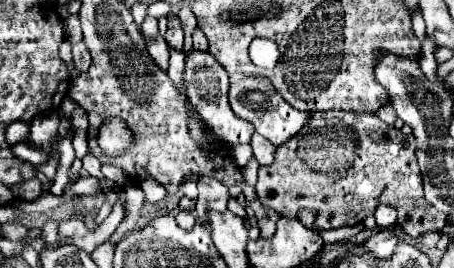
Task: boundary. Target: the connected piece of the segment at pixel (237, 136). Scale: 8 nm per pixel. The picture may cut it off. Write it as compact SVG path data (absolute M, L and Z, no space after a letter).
M191 50L185 56L185 72L183 72L183 84L187 90L187 96L191 100L191 104L197 108L197 112L201 114L201 118L205 120L205 124L225 142L229 142L231 146L235 144L243 144L249 142L253 136L253 124L237 118L233 114L233 110L229 108L227 102L227 92L229 92L229 74L225 72L225 68L217 62L217 58L209 52L199 52L199 50Z

